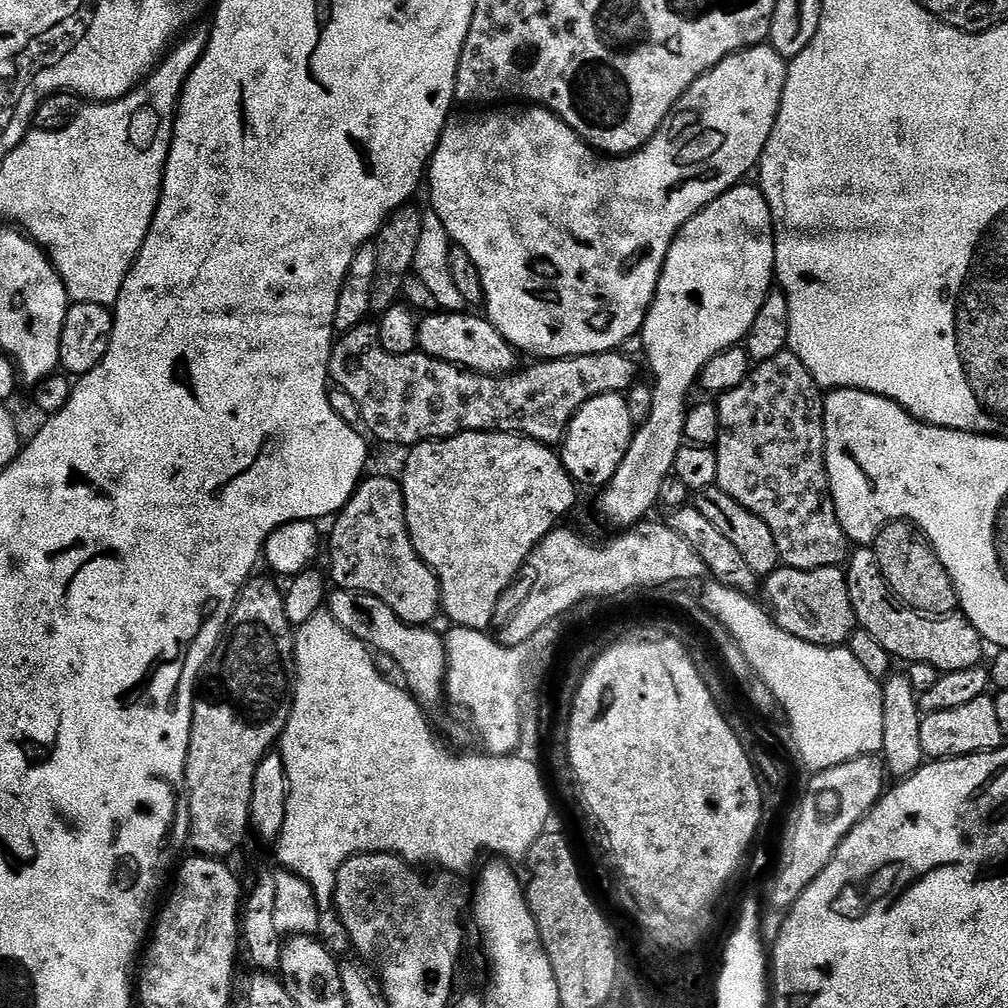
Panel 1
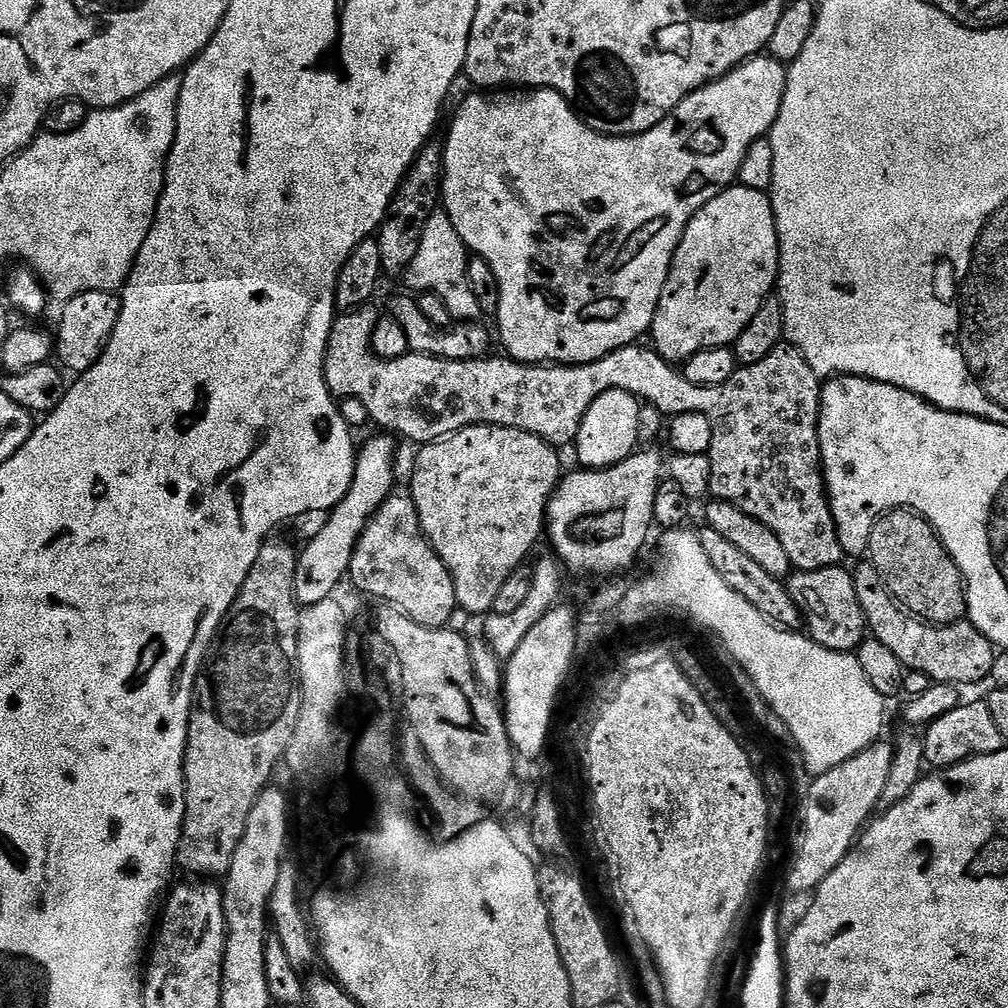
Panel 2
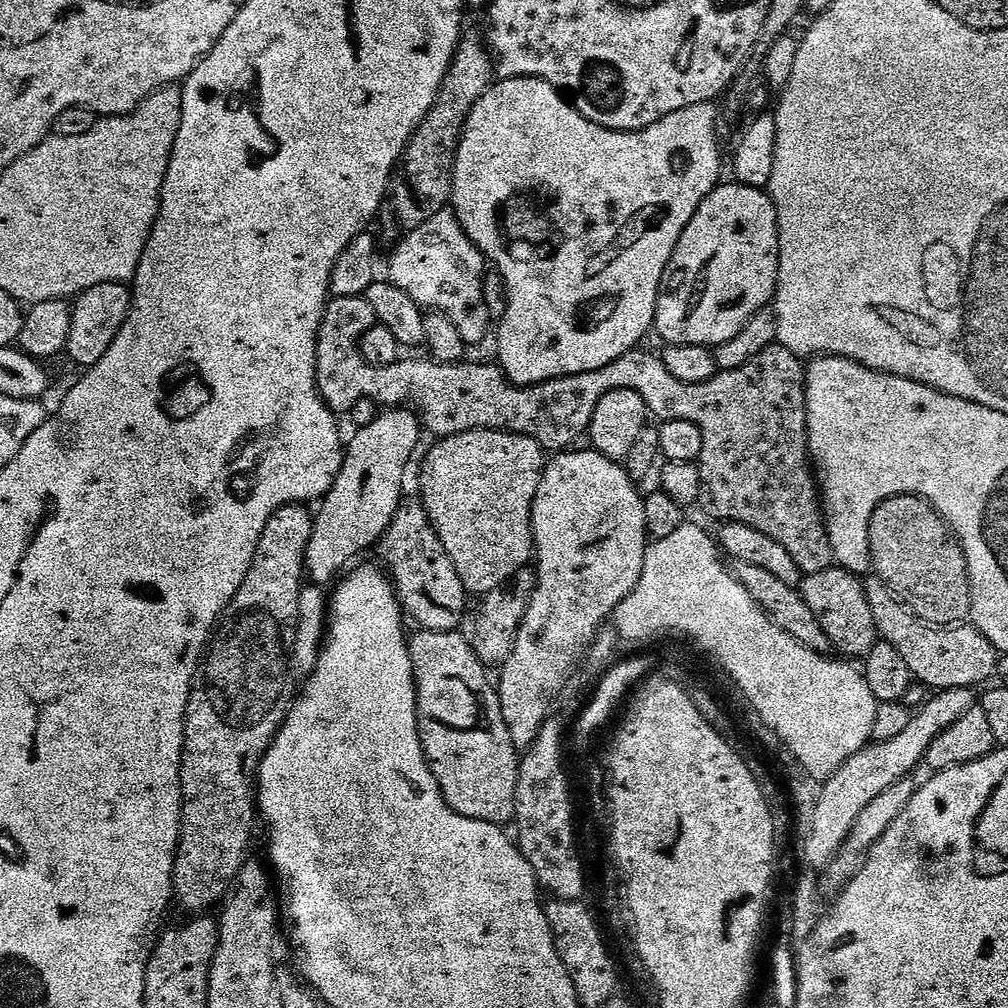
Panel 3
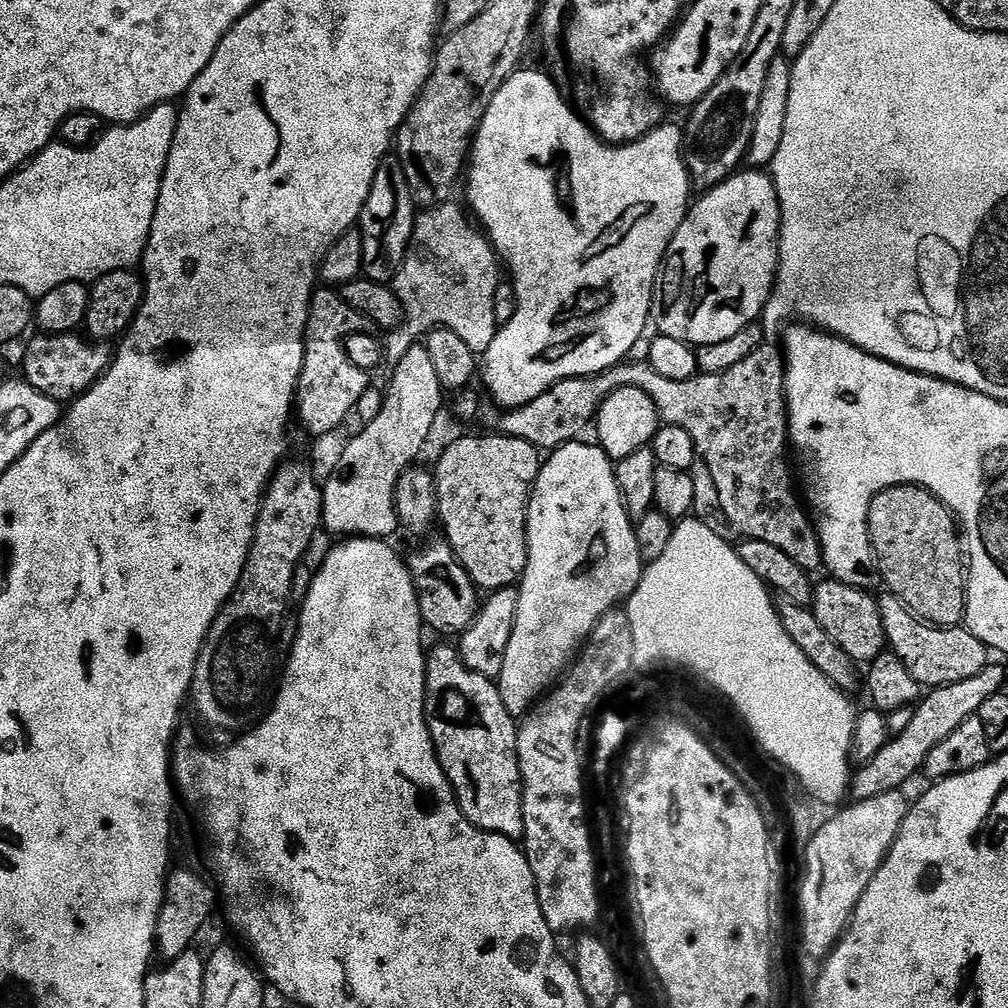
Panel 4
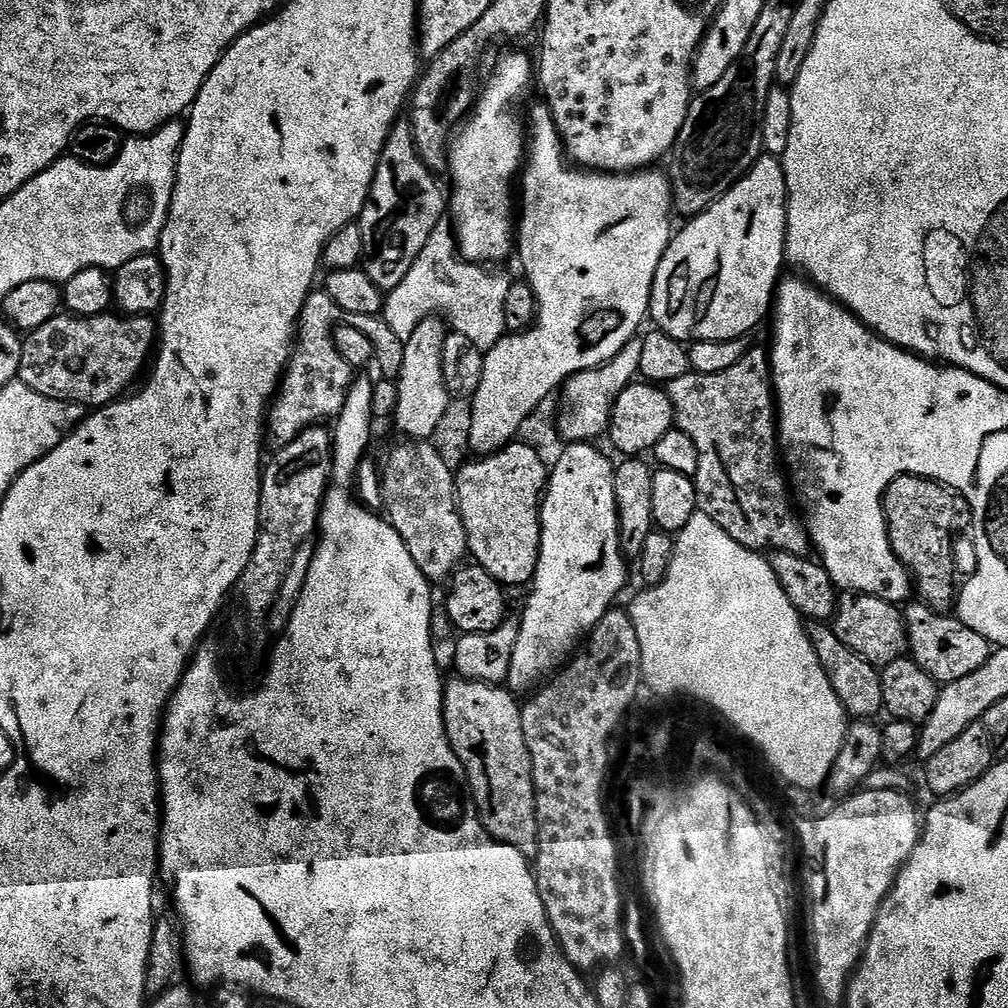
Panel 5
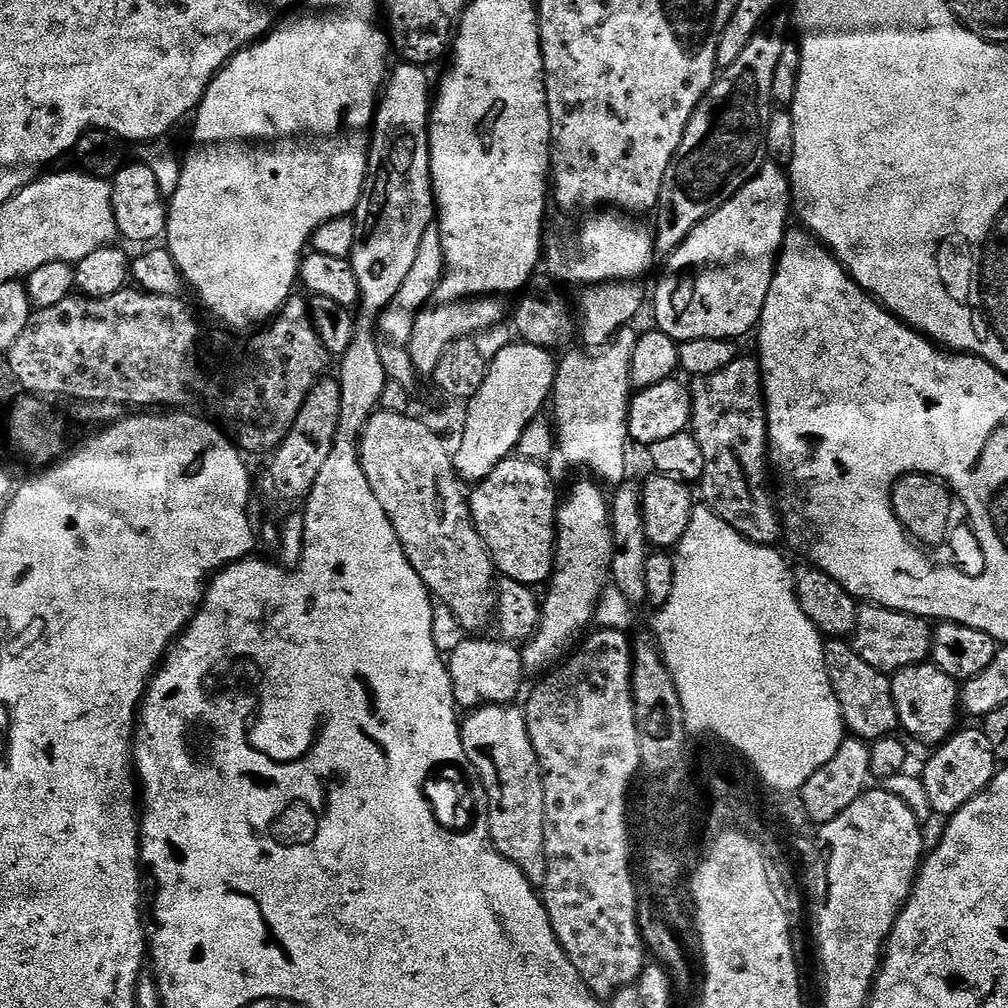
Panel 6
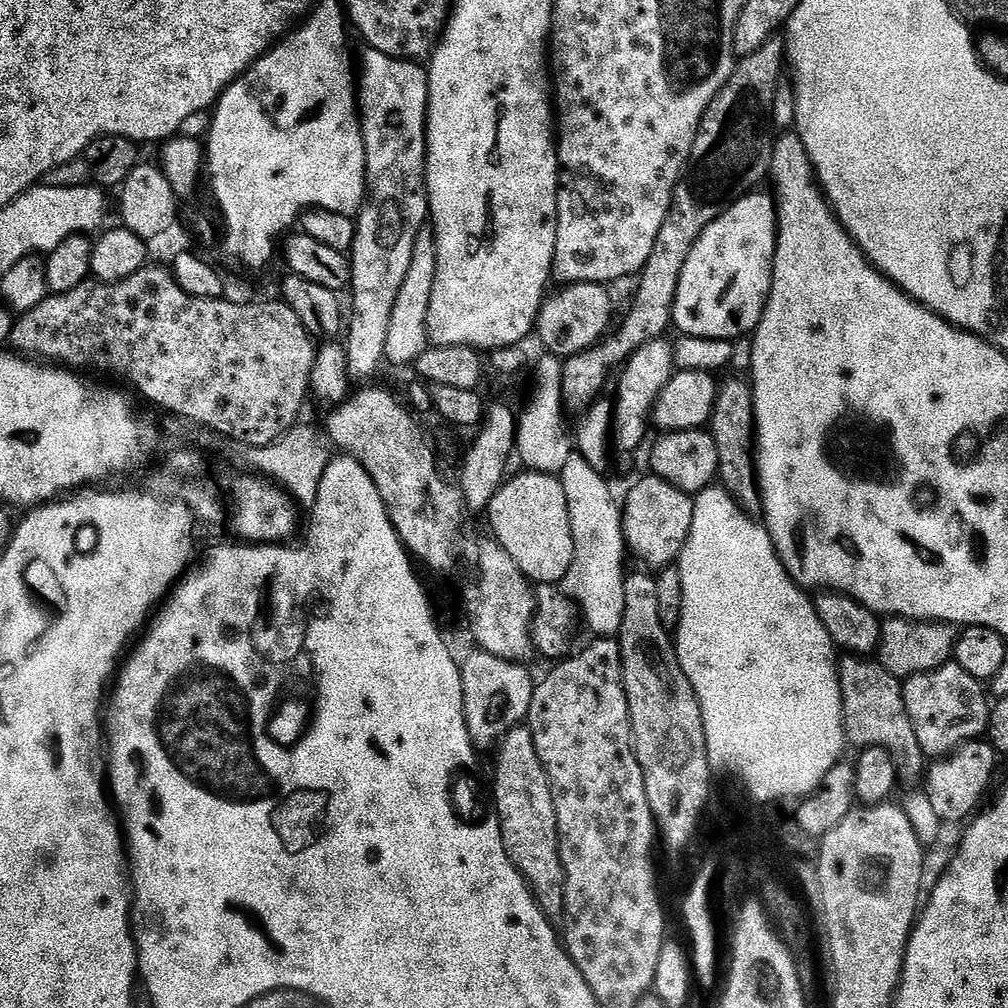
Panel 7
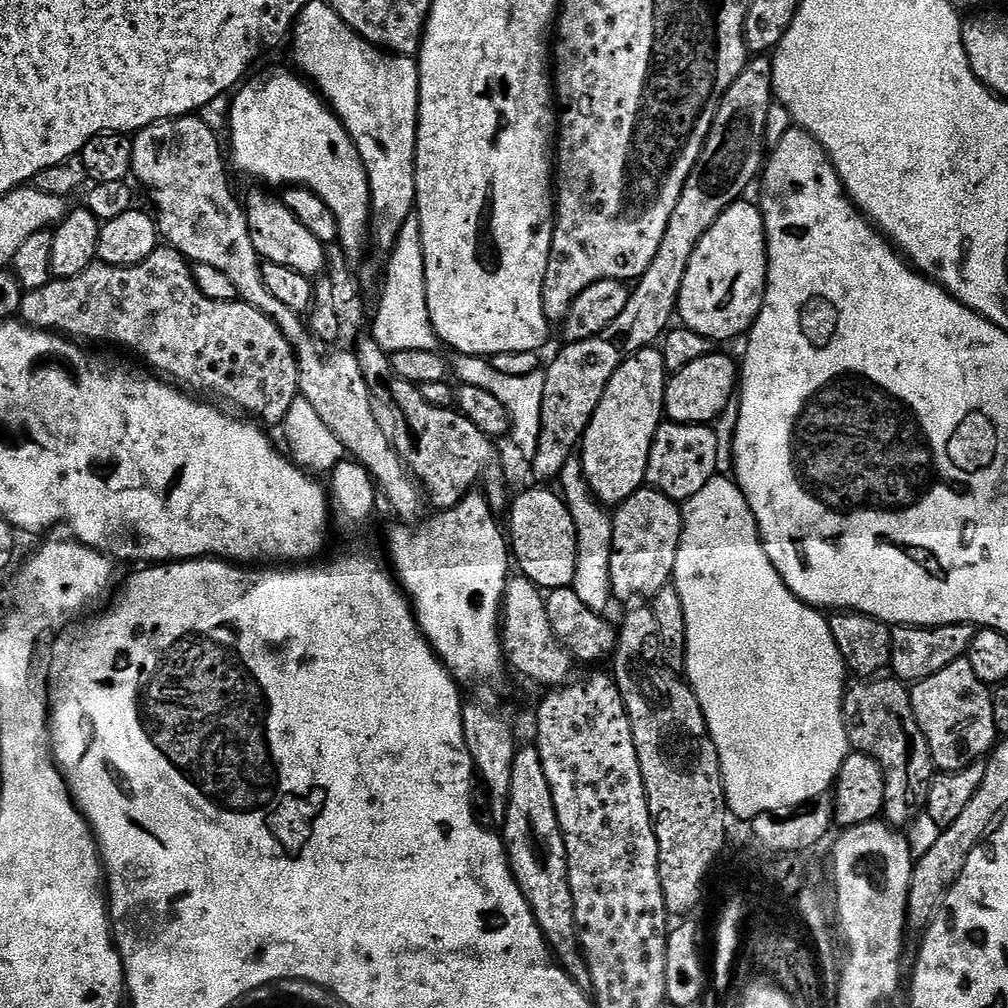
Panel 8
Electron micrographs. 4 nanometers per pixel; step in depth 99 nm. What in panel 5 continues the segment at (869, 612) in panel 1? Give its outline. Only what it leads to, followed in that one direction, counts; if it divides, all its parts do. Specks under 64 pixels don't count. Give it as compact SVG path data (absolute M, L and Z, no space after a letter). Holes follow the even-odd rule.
M923 602L909 603L903 609L904 624L908 627L908 652L910 659L919 668L926 670L937 685L958 682L958 678L966 678L966 674L974 674L978 666L986 662L994 648L982 634L970 630L955 615L936 612Z

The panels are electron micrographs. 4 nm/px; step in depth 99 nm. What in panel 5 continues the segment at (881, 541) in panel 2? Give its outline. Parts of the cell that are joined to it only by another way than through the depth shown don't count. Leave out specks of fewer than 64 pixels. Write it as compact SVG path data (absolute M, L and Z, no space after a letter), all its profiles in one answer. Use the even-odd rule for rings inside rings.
M904 473L887 487L883 512L888 537L895 556L914 577L914 588L921 601L936 612L949 613L956 602L952 532L956 520L955 497L939 481Z

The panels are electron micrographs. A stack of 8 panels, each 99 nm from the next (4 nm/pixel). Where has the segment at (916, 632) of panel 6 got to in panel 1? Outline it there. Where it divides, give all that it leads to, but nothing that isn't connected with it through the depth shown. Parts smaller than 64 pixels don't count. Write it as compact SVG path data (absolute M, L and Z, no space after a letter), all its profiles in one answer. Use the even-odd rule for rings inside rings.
M781 566L763 581L762 596L768 599L767 611L777 626L802 642L823 648L847 645L852 633L857 631L854 606L850 602L848 577L843 567L798 570Z

